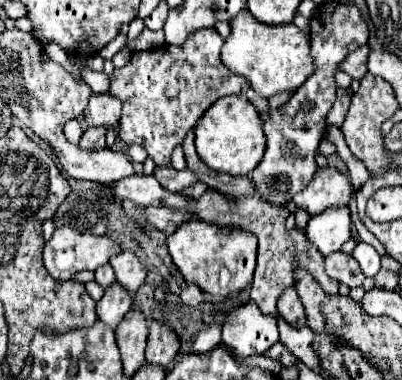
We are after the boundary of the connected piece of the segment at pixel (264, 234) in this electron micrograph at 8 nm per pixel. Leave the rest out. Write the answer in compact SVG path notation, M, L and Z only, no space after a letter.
M208 188L200 198L196 198L196 210L194 212L184 212L184 210L170 210L168 206L148 206L144 210L144 218L158 230L166 230L168 224L182 224L188 218L198 218L216 226L238 226L244 230L250 230L258 238L258 266L254 272L254 282L250 288L250 298L260 306L264 314L278 316L276 303L280 294L296 284L294 270L296 266L312 274L312 278L322 286L326 296L336 296L338 294L338 282L332 280L324 272L324 258L316 254L314 246L310 246L308 238L304 238L302 232L286 230L284 222L288 218L288 210L284 206L270 206L262 202L258 196L232 196L232 194L222 194L218 190Z

